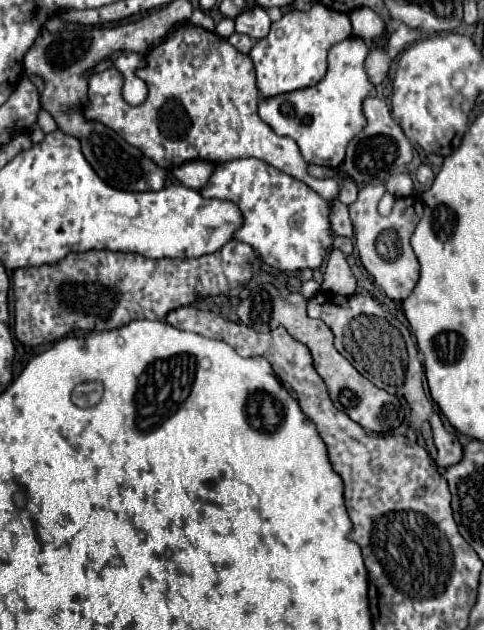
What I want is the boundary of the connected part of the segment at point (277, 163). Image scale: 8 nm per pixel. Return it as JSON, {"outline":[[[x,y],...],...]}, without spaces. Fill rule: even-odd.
{"outline":[[[191,22],[179,24],[161,44],[145,54],[145,68],[135,70],[135,76],[145,80],[149,88],[143,104],[131,106],[123,100],[123,74],[117,68],[109,68],[89,78],[83,114],[87,120],[99,120],[121,134],[155,164],[169,170],[189,160],[219,164],[237,158],[259,158],[305,182],[327,200],[339,194],[339,186],[333,178],[319,180],[307,174],[307,162],[301,158],[299,146],[291,138],[277,136],[261,122],[257,114],[259,90],[255,86],[251,58],[215,32]]]}

